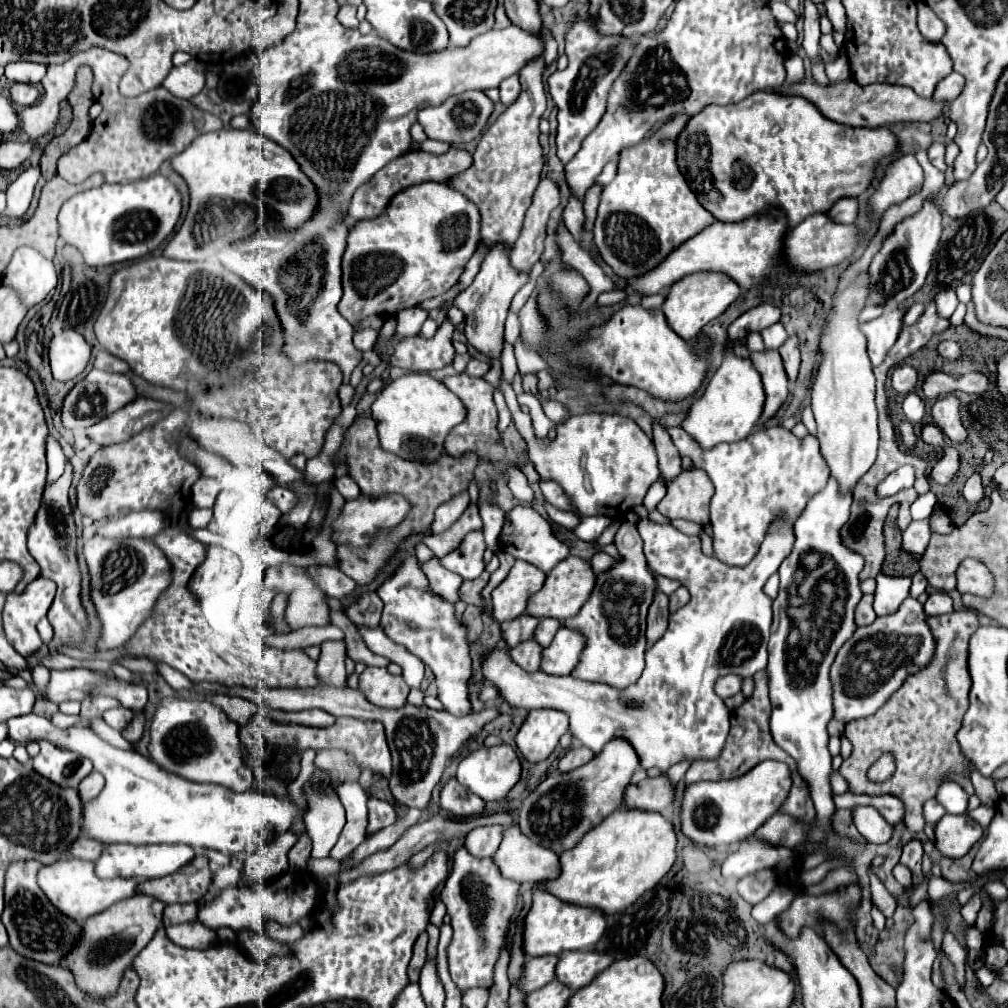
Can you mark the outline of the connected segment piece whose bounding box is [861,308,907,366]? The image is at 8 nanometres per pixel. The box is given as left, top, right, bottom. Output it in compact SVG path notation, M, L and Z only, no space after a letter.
M895 308L861 326L863 334L869 340L867 348L869 348L869 358L871 358L873 366L879 366L883 362L883 358L887 356L889 348L897 342L905 312L907 312L907 308Z

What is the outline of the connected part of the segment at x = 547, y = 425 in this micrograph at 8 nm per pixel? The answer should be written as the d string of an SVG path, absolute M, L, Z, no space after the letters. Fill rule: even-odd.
M523 392L523 394L517 396L517 402L529 406L529 414L531 414L531 420L533 420L533 432L535 432L535 436L537 436L537 438L545 438L545 436L547 436L549 440L553 440L553 438L555 438L555 430L551 430L551 428L555 428L555 422L551 422L551 420L545 416L539 400L537 400L533 394L525 394L525 392Z

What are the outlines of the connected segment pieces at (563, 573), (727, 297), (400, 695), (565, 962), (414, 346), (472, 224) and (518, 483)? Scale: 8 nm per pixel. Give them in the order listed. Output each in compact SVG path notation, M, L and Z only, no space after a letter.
M569 556L569 558L561 560L547 574L547 580L545 580L543 588L527 600L525 612L529 616L535 616L535 618L545 618L545 616L551 616L551 618L557 618L557 620L571 618L585 604L585 598L589 598L589 594L593 590L593 582L595 582L595 574L593 574L589 562L585 562L577 556Z
M697 272L697 274L689 274L689 276L681 278L679 282L675 282L671 286L661 310L665 312L669 326L681 338L689 340L689 338L695 338L707 322L711 322L713 318L723 314L727 310L727 306L739 298L739 294L741 294L741 290L739 290L737 282L729 280L725 274Z
M367 666L359 674L359 692L379 708L403 708L409 686L401 676L393 676L385 668Z
M565 952L559 954L555 978L569 986L571 990L579 990L589 980L593 980L597 972L605 970L611 962L613 958L601 952Z
M443 322L431 339L419 334L403 340L395 340L395 336L389 336L381 344L375 344L373 352L377 356L387 356L389 366L397 366L409 372L439 370L449 366L454 359L455 349L451 339L453 330L453 324Z
M423 182L397 192L377 218L355 222L355 226L349 228L347 250L343 254L341 264L343 270L341 278L343 298L339 302L341 316L347 318L351 324L371 314L393 316L405 308L417 306L427 298L445 294L449 288L457 284L459 276L465 270L465 264L477 250L477 244L481 240L479 228L481 216L477 206L469 202L461 192L449 188L447 184Z
M511 466L507 468L507 476L509 476L509 488L511 492L521 500L521 502L533 502L533 490L531 486L527 484L527 478L525 474L517 468L517 466Z

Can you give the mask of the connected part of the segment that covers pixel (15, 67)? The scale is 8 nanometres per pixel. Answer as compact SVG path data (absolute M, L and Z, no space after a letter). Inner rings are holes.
M13 62L5 66L5 76L11 82L25 82L25 84L37 84L45 76L47 66L35 64L35 62Z

